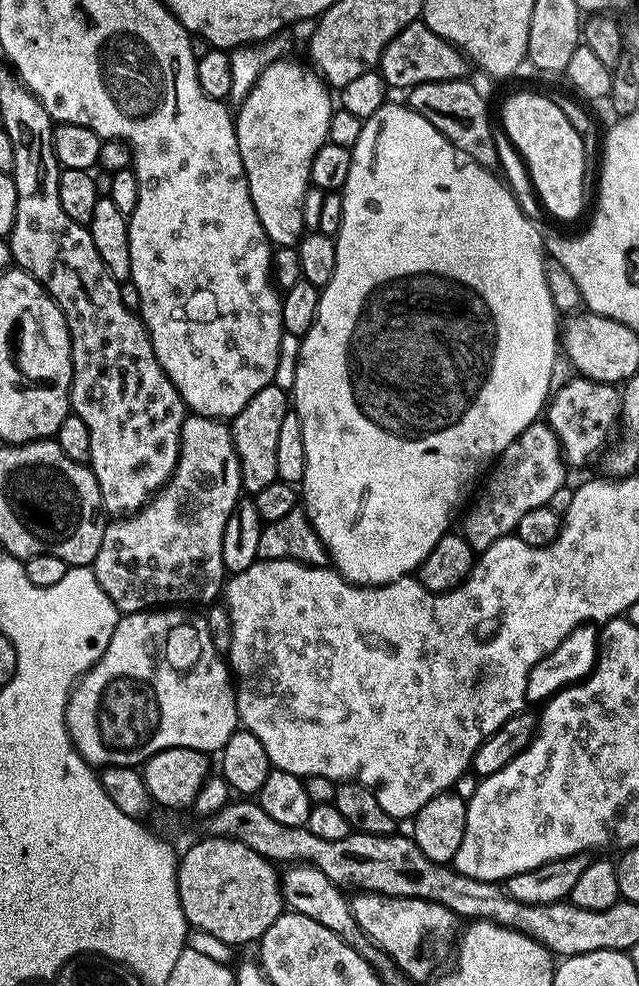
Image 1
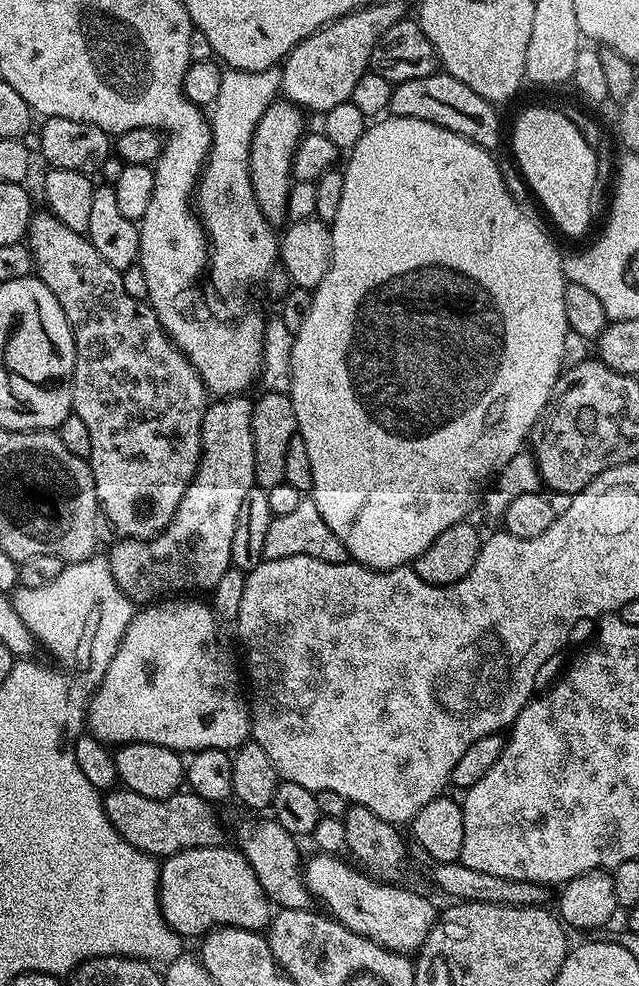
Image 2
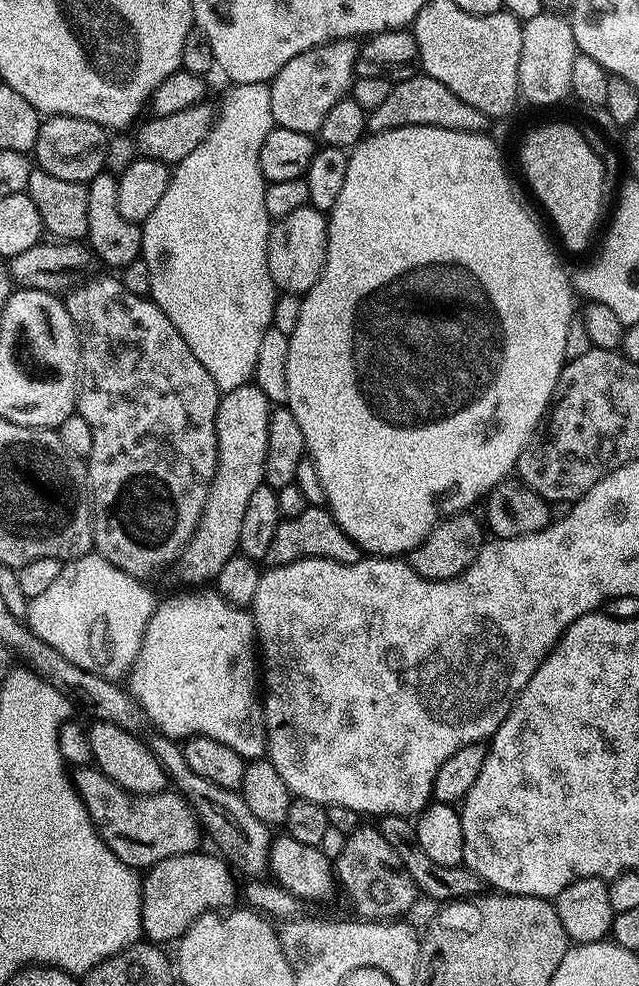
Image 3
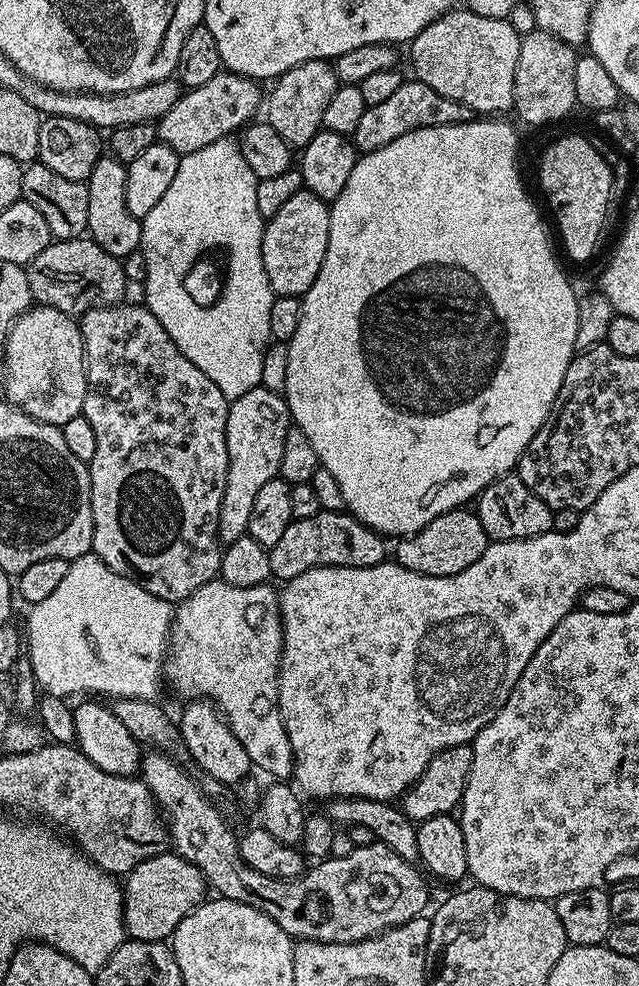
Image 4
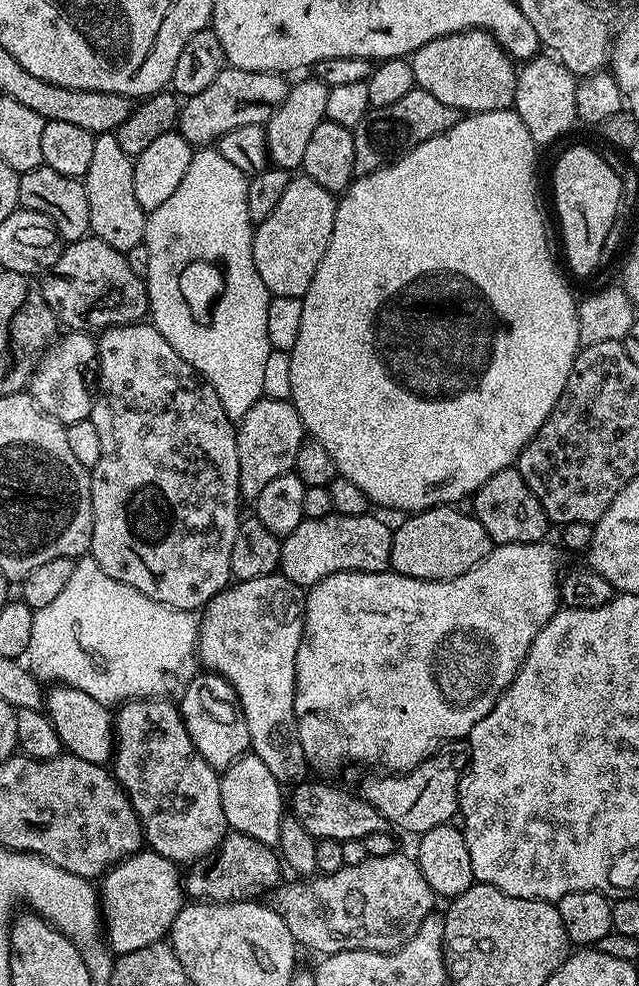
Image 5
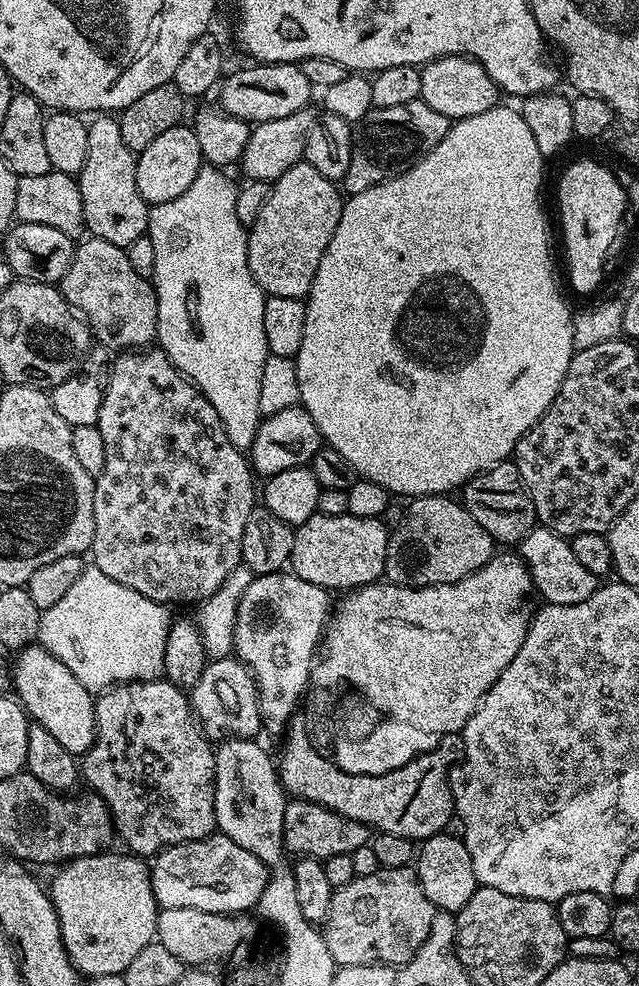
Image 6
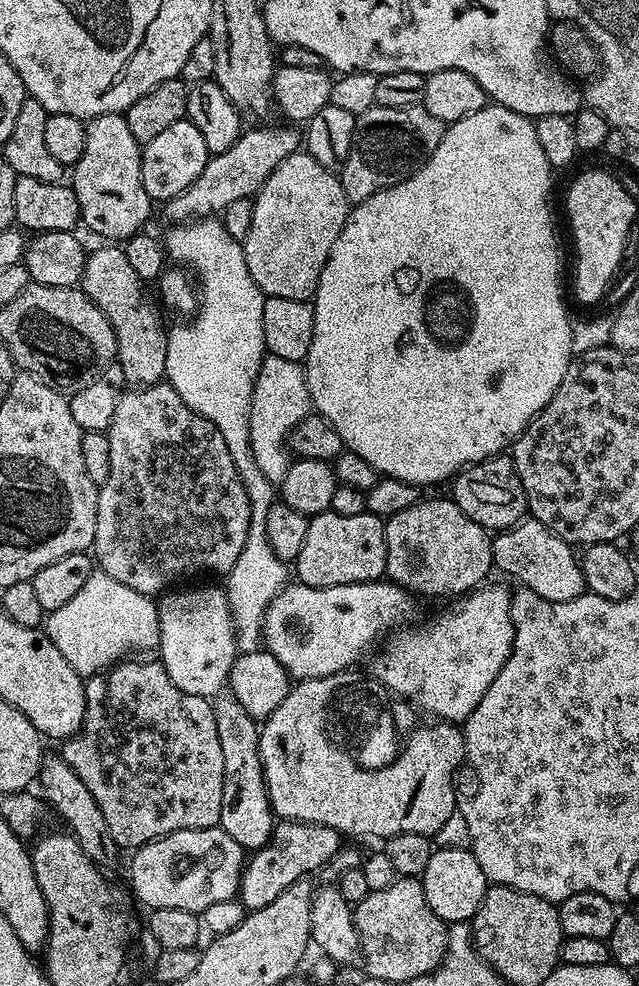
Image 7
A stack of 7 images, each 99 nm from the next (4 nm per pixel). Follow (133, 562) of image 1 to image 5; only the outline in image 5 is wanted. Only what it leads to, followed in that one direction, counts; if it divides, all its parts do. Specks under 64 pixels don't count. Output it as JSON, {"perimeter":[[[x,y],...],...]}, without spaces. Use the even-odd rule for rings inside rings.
{"perimeter":[[[261,398],[250,406],[238,422],[236,441],[238,442],[238,466],[240,467],[240,494],[245,501],[254,502],[266,482],[274,482],[282,474],[296,467],[298,450],[304,445],[306,433],[298,410],[287,400]]]}

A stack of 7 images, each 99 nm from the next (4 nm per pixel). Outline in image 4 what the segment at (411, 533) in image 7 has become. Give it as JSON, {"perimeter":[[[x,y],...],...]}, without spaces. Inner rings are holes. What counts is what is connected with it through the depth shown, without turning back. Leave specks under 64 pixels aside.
{"perimeter":[[[467,507],[456,508],[434,518],[434,522],[422,526],[422,530],[418,530],[413,536],[403,537],[397,543],[400,545],[394,548],[394,560],[406,570],[414,570],[418,574],[449,576],[466,570],[466,566],[474,566],[474,562],[478,562],[478,558],[482,558],[482,554],[488,549],[489,543],[490,537],[475,511]]]}

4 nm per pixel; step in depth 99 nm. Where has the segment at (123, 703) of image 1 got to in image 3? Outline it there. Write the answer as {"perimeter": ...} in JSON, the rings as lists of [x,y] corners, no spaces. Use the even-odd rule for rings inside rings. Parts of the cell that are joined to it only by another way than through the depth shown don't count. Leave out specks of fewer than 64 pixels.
{"perimeter":[[[215,590],[184,591],[188,592],[168,596],[157,603],[136,663],[127,677],[126,691],[159,735],[171,736],[177,742],[194,736],[214,738],[230,746],[245,762],[261,759],[268,747],[268,731],[264,725],[262,692],[258,687],[258,641],[252,613],[248,608],[226,602]]]}

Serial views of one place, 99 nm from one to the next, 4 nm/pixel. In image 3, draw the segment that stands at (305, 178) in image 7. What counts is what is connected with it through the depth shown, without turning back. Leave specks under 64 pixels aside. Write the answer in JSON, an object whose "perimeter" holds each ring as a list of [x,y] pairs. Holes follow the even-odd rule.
{"perimeter":[[[311,206],[293,210],[286,218],[275,221],[268,235],[270,278],[284,294],[309,292],[318,282],[328,253],[328,217]]]}

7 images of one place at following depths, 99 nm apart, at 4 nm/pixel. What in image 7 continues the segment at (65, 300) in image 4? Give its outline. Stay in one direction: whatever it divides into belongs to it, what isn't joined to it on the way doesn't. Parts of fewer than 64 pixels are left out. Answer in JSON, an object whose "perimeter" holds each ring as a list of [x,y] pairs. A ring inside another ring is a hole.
{"perimeter":[[[104,246],[87,253],[84,262],[84,273],[79,287],[106,314],[116,339],[116,360],[120,364],[120,372],[132,386],[158,384],[165,379],[166,342],[168,332],[160,321],[161,309],[148,301],[144,293],[145,281],[134,274],[130,261],[126,259],[123,247]]]}

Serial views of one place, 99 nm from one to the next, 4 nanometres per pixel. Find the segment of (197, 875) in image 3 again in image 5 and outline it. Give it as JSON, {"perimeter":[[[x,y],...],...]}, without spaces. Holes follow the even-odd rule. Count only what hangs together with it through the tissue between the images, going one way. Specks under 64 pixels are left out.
{"perimeter":[[[151,850],[135,852],[112,865],[99,881],[98,895],[106,944],[116,956],[164,940],[186,903],[181,869],[170,858]]]}

